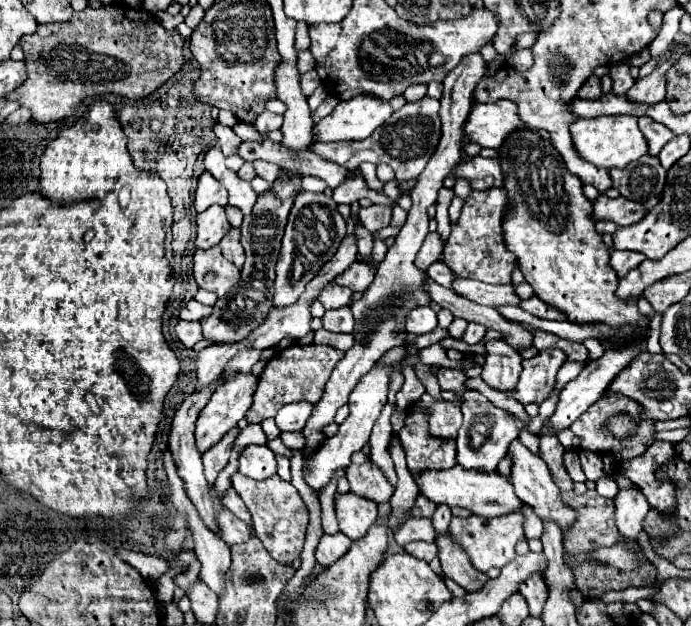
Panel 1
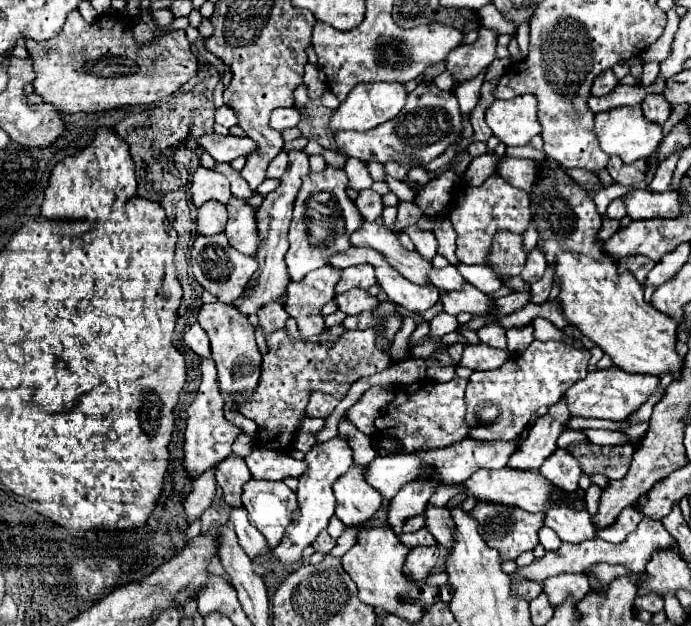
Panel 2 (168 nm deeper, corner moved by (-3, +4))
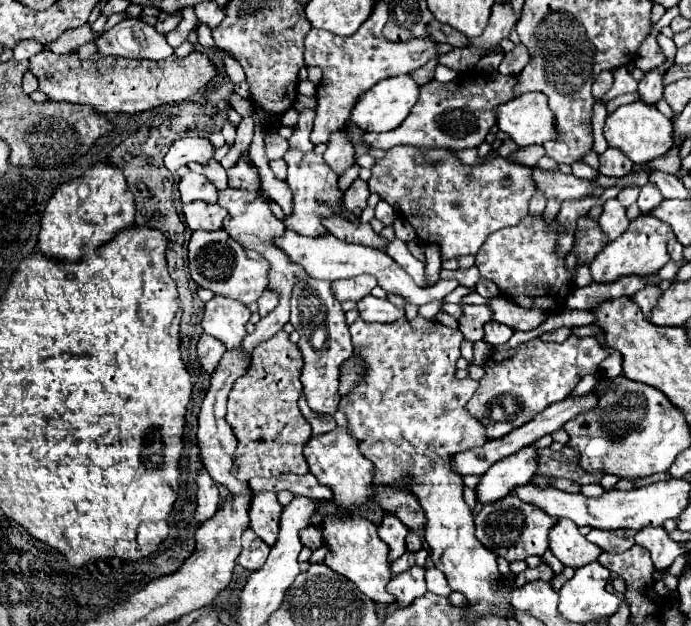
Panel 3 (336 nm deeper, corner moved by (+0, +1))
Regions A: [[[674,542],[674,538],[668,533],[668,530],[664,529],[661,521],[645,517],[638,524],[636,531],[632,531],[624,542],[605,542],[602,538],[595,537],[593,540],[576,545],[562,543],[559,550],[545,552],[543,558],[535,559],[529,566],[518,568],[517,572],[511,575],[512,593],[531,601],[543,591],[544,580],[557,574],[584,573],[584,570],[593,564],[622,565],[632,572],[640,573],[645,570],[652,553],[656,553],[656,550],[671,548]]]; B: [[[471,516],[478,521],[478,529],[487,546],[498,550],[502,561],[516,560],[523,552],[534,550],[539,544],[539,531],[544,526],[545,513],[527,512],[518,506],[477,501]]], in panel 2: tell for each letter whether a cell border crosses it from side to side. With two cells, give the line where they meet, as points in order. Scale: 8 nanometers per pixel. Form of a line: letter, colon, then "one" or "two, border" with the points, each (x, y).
A: two, border (512, 581), (517, 578), (530, 578), (542, 582)
B: one

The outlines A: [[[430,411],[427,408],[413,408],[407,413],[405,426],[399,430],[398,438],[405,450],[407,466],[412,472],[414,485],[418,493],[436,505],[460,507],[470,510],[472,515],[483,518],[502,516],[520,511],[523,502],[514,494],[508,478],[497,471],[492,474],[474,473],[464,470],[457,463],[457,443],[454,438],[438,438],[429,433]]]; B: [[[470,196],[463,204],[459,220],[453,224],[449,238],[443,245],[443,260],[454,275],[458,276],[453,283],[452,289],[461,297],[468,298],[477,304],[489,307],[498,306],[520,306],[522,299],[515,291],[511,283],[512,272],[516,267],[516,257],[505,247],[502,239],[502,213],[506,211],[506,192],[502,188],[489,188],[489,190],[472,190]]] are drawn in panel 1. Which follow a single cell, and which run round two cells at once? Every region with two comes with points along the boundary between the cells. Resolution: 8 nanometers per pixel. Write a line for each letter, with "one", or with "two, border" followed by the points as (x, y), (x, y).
A: two, border (457, 464), (442, 469), (423, 468), (412, 473)
B: two, border (458, 277), (477, 279), (493, 284), (511, 284)

